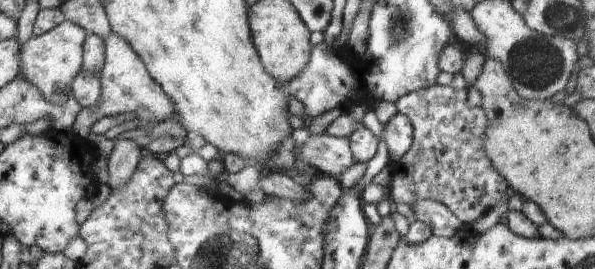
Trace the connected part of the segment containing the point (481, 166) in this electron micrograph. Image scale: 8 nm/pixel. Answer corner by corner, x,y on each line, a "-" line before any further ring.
435,85
415,90
397,101
398,113
406,115
413,125
413,145
409,153
392,164
395,177
389,185
393,204
411,205
419,199
431,199
446,205
463,225
480,219
501,201
509,201
511,190
507,180
497,171
485,151
483,138
488,131
488,115
482,106
469,106
468,89
455,90
452,86

